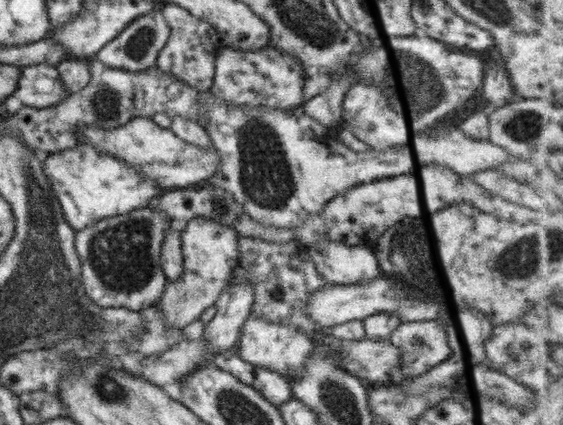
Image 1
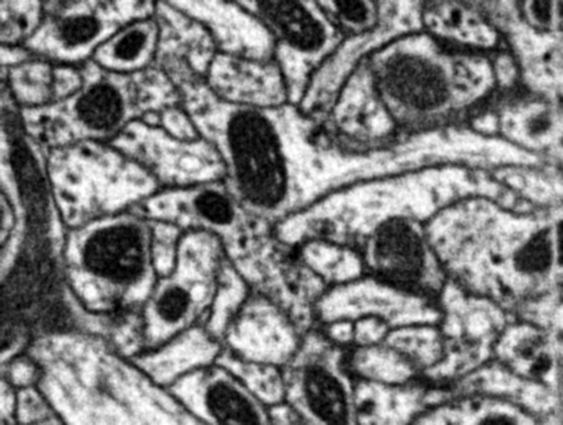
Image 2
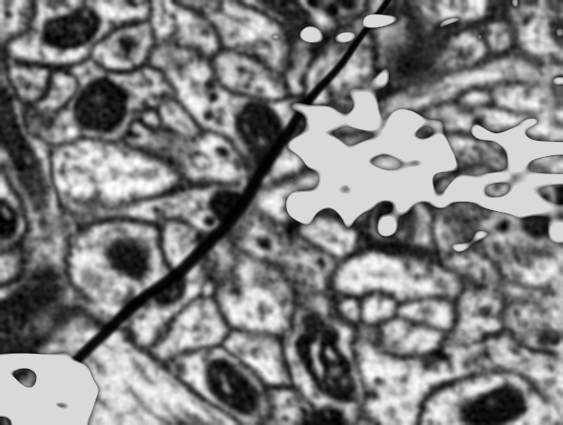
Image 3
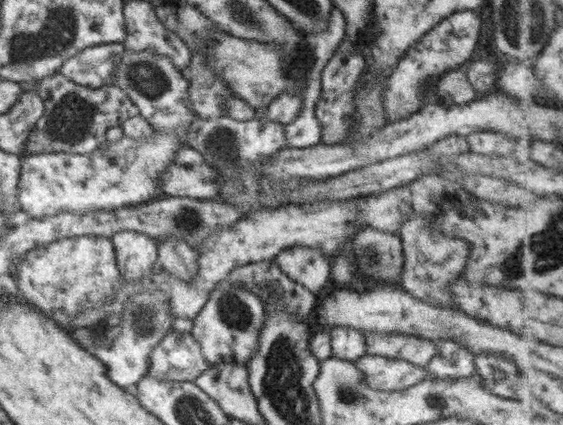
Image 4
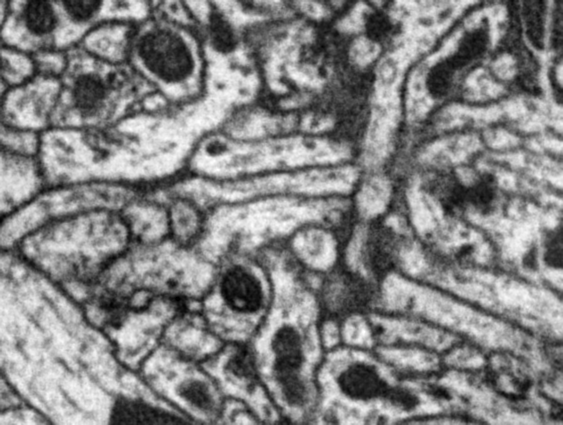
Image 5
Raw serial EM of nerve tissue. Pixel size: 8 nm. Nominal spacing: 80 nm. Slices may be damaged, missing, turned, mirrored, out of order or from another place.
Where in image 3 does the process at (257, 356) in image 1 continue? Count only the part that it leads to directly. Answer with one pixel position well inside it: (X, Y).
(256, 300)

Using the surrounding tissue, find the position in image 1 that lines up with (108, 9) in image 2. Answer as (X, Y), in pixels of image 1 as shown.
(114, 8)

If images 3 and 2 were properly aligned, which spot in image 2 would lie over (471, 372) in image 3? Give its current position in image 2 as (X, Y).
(462, 400)

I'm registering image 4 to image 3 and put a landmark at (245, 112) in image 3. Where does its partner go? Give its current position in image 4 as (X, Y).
(210, 131)

